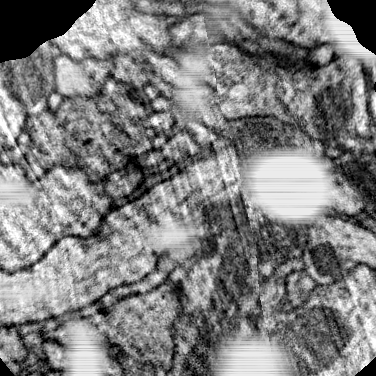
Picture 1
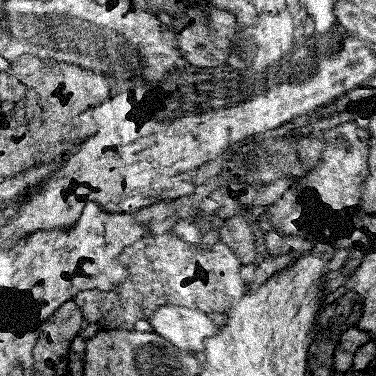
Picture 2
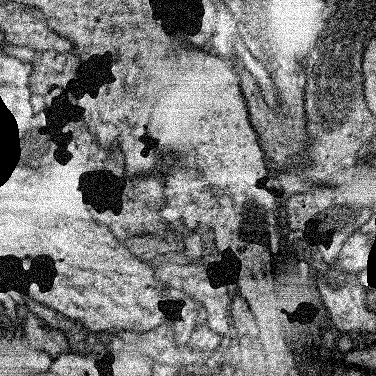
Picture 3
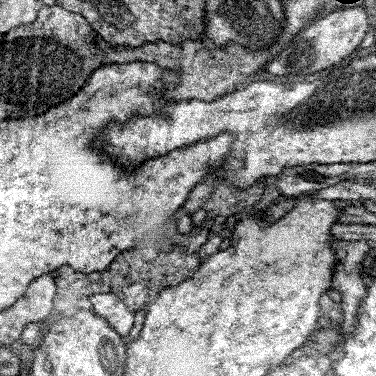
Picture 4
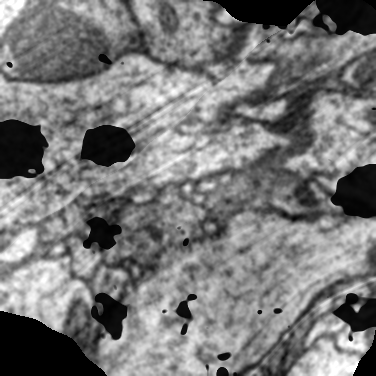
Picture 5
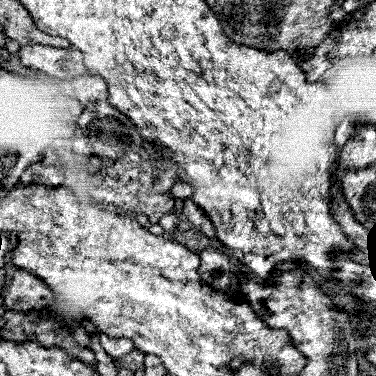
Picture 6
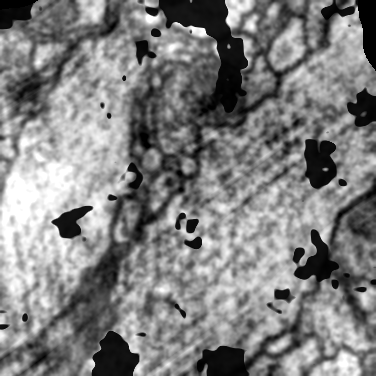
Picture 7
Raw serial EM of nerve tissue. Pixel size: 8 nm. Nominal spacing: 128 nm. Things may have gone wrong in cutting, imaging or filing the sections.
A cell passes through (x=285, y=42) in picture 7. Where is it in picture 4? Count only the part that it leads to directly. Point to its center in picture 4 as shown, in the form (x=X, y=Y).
(x=32, y=333)

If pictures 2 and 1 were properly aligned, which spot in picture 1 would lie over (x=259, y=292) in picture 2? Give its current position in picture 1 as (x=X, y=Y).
(x=157, y=76)

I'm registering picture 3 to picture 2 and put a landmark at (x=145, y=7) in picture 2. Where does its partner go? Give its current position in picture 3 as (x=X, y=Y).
(x=329, y=184)

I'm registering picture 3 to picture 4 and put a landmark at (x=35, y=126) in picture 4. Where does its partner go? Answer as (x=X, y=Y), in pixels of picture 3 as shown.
(x=214, y=11)

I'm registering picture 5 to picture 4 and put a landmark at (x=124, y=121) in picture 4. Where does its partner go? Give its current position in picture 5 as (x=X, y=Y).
(x=129, y=118)

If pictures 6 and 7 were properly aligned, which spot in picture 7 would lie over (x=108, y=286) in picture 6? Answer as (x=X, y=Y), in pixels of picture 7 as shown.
(x=62, y=125)

